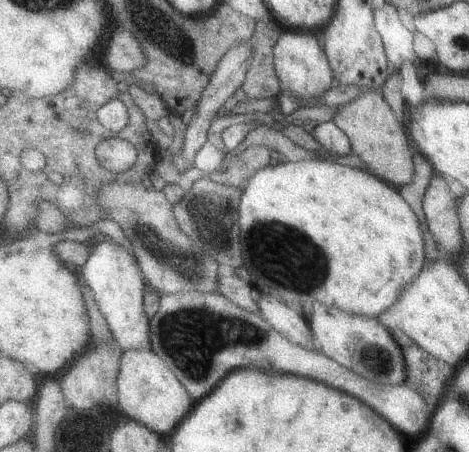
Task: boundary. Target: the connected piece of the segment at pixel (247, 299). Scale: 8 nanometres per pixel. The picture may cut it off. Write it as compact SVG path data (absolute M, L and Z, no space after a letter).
M220 276L218 292L248 312L260 314L260 300L264 294L254 284L244 282L240 276Z

